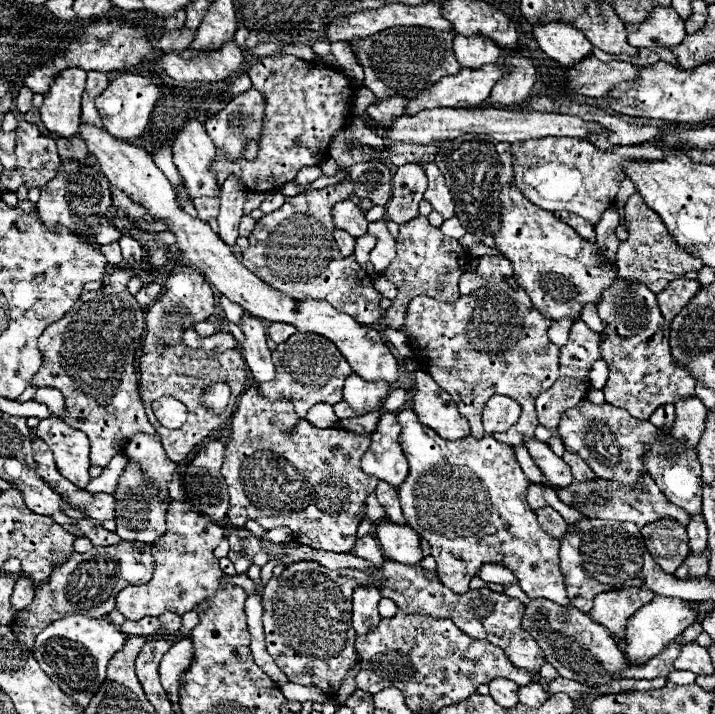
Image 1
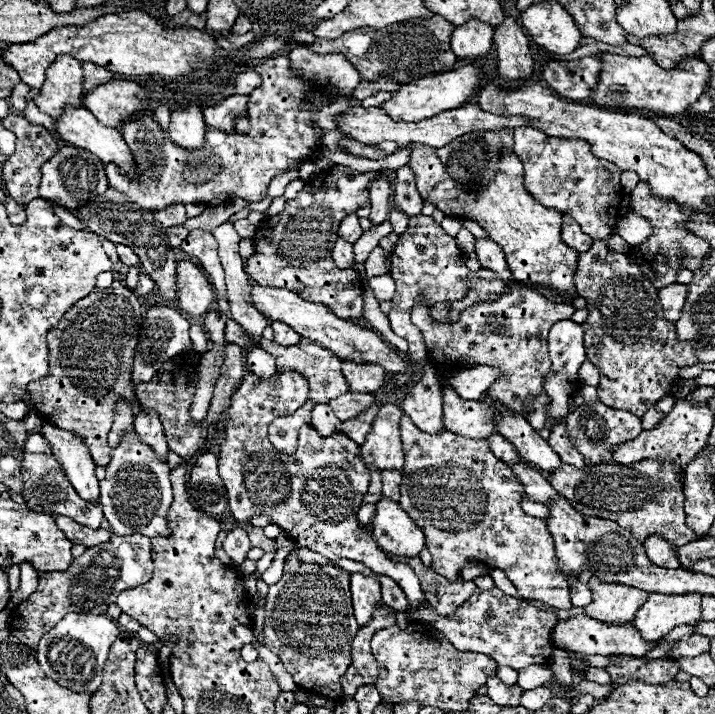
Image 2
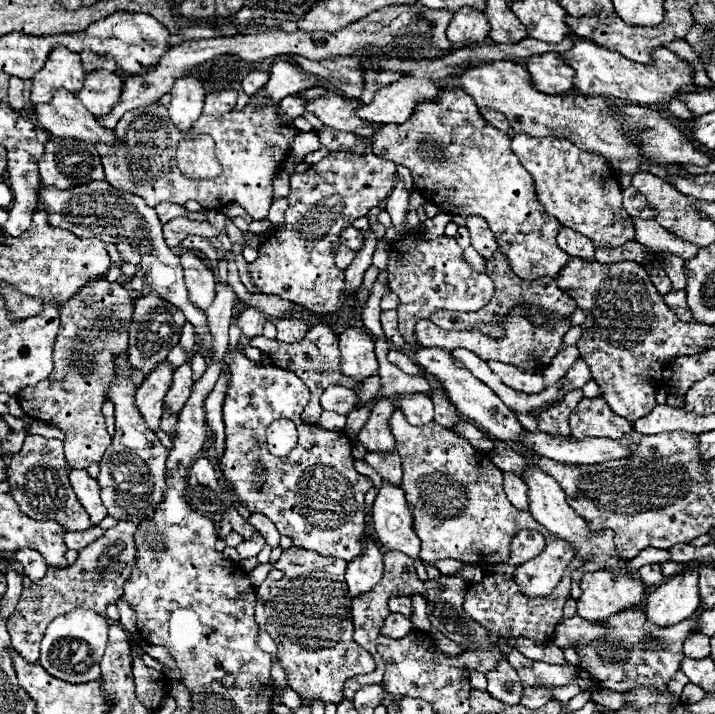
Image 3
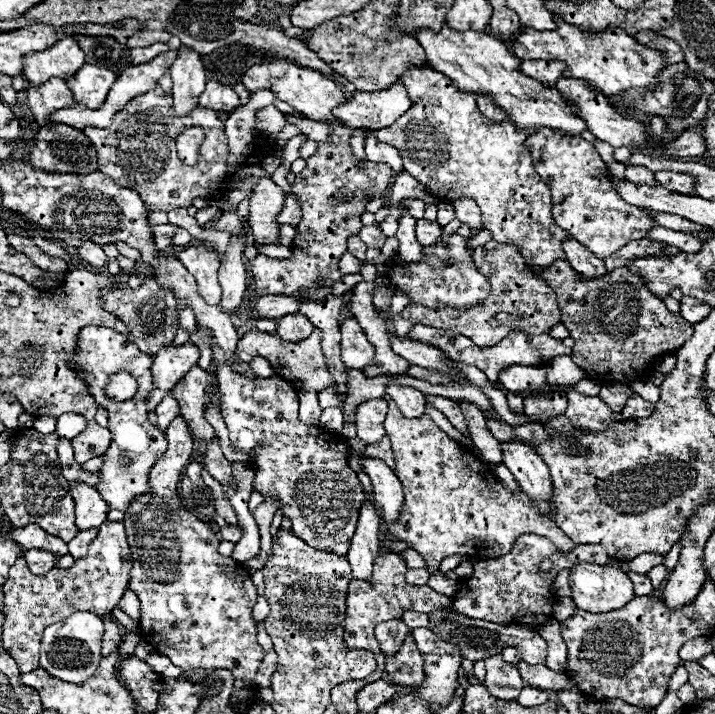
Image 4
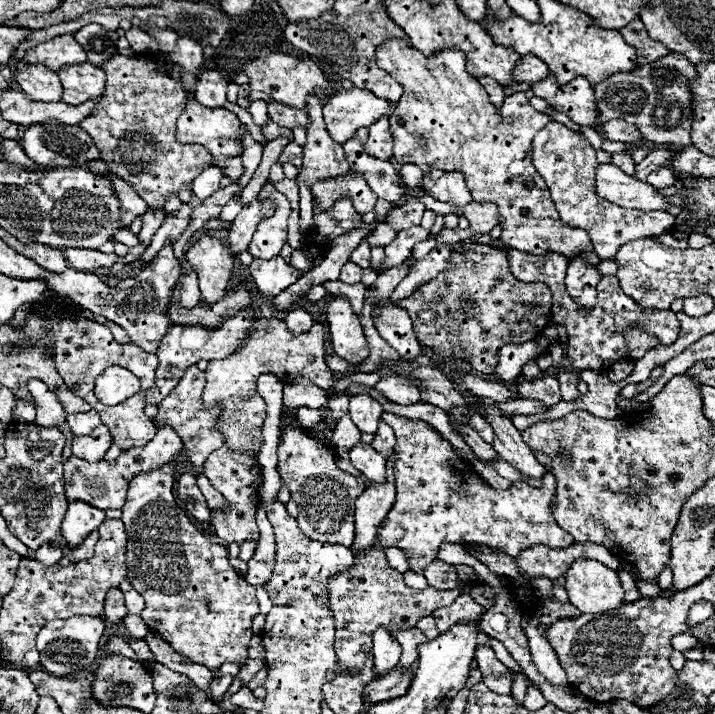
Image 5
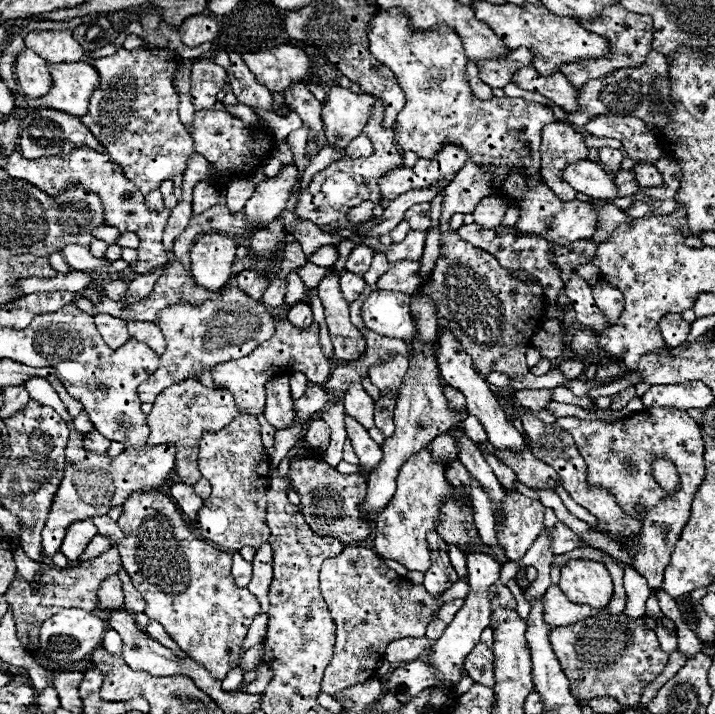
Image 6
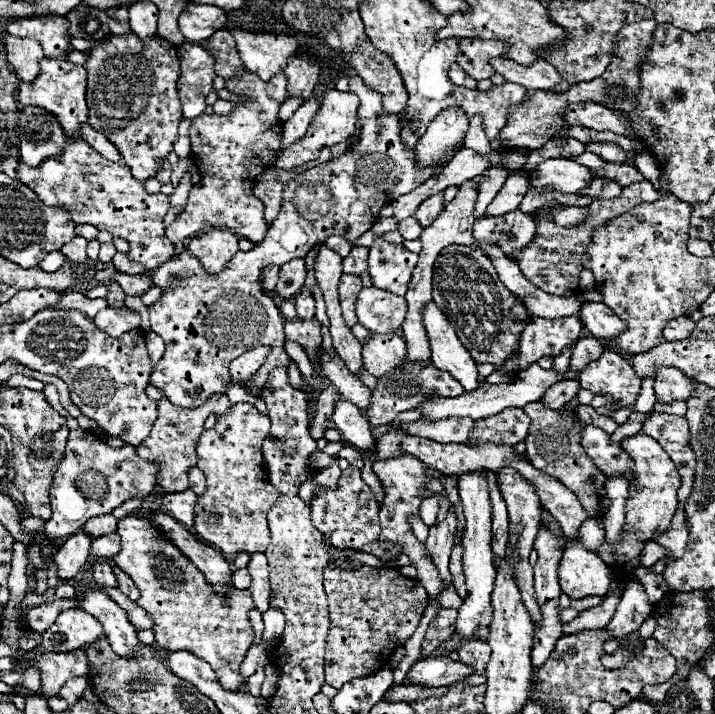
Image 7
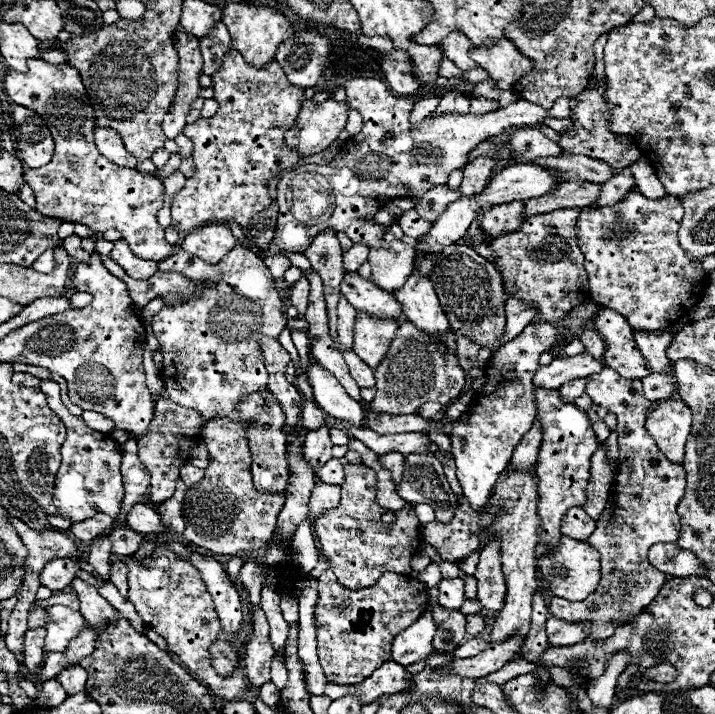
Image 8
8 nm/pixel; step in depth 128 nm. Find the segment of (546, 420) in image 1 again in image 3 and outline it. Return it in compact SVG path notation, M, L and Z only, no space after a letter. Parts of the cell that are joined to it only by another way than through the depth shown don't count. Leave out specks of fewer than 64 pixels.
M562 346L562 352L558 352L558 356L554 356L550 366L544 370L546 384L558 382L566 374L570 364L574 364L574 360L578 360L578 358L580 356L578 356L578 348L576 346Z

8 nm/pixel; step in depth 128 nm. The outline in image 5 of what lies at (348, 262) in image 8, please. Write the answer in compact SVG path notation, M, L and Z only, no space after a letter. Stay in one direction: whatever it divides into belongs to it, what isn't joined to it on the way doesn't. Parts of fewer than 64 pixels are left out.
M362 242L352 254L350 254L350 262L358 264L360 268L370 268L370 244L368 242Z

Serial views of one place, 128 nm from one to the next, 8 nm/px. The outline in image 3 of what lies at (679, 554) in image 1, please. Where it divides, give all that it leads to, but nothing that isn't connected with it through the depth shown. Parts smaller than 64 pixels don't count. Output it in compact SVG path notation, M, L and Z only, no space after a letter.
M646 564L646 566L642 566L638 570L638 576L640 576L640 580L642 580L646 590L650 590L652 586L658 586L664 580L664 576L660 572L660 564Z

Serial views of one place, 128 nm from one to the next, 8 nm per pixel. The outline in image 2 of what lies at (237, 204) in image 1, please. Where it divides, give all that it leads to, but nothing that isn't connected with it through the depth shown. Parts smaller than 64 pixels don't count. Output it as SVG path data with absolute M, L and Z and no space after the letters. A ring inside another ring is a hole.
M222 224L212 234L218 240L220 246L220 260L226 270L226 290L228 290L228 302L232 318L242 324L242 328L256 340L262 338L262 330L268 326L268 318L262 316L262 312L256 310L256 306L250 302L250 284L248 274L244 272L242 258L238 254L238 242L240 236L236 234L232 224ZM258 344L254 346L254 350L250 354L246 354L246 366L250 372L254 372L256 376L272 376L276 372L276 364L274 364L274 356L270 356L268 352L264 352Z

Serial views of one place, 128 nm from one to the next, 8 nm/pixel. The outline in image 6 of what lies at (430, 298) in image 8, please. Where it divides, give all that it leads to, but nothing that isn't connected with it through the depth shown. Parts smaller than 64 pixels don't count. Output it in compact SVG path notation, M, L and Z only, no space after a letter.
M442 328L436 344L438 344L436 358L438 358L438 370L440 370L442 380L444 380L446 384L454 384L454 388L458 388L458 390L466 396L468 412L474 414L474 416L482 422L482 426L486 428L488 440L490 440L496 448L510 448L510 450L522 450L522 448L526 448L526 444L524 444L522 436L518 434L518 430L506 420L506 414L504 414L504 410L502 410L502 404L500 404L500 400L494 396L494 392L490 390L490 384L486 384L486 380L474 370L472 358L462 350L462 346L458 344L458 338L454 338L452 330Z

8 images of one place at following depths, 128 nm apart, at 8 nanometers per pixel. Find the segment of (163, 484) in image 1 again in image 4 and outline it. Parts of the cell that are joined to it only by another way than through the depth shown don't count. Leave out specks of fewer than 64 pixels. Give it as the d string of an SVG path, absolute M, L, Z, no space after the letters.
M190 340L182 346L166 344L154 356L152 376L154 376L156 390L148 394L148 400L146 400L148 410L154 410L164 400L164 396L182 380L182 376L198 362L198 358L200 358L200 348Z

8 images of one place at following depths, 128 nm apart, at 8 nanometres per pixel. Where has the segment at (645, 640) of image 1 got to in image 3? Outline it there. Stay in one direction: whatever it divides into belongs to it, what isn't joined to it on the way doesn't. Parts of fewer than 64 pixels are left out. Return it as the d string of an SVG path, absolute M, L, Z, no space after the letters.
M688 568L652 590L644 610L652 624L670 626L692 616L698 606L698 572L694 568Z

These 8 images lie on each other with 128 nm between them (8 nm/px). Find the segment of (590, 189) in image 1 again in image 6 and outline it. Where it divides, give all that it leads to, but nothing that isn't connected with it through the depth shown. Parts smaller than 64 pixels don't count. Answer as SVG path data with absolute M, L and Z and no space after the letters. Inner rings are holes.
M552 122L542 130L540 154L542 154L540 174L544 182L556 192L558 198L574 200L576 190L572 190L564 180L560 180L558 172L562 172L562 168L574 160L588 158L588 148L582 140L582 134L578 134L574 128L562 122ZM594 204L594 210L598 214L598 226L596 226L596 232L594 232L594 244L600 244L602 240L608 240L610 238L610 232L618 226L618 224L628 224L630 218L620 210L616 208L614 204Z

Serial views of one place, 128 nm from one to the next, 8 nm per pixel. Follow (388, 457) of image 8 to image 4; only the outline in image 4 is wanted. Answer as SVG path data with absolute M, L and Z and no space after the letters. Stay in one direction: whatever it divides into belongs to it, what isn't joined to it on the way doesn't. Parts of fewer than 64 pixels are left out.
M392 400L388 404L390 404L390 410L384 420L384 428L392 442L392 452L396 460L394 472L398 480L402 482L404 506L400 510L398 520L394 520L394 524L386 532L386 538L404 540L412 550L416 550L424 558L428 572L438 572L440 562L450 554L462 554L470 560L504 556L506 552L514 548L516 538L520 538L522 534L544 536L550 542L554 542L562 552L570 552L570 548L576 546L552 520L540 514L540 510L536 508L536 502L526 492L522 490L512 492L504 488L480 458L476 458L470 450L458 446L446 432L442 432L434 424L434 420L428 414L422 414L410 420L398 412Z

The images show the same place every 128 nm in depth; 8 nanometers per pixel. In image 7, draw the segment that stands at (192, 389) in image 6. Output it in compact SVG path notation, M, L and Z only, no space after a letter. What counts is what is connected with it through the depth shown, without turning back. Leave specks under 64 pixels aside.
M212 396L204 406L200 408L178 408L170 404L170 400L162 398L158 400L158 418L152 426L150 436L136 446L136 452L146 462L158 462L162 468L158 468L156 484L162 492L182 492L188 488L188 476L186 470L190 466L196 466L196 444L198 436L204 430L206 418L214 414L224 414L230 408L228 396Z

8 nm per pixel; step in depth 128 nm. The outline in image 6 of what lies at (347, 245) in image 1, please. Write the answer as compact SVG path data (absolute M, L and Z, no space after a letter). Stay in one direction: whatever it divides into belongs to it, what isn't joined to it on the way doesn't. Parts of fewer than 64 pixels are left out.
M344 272L342 276L340 276L340 290L342 290L342 294L344 294L344 300L348 302L348 304L352 304L354 300L358 300L358 296L362 294L362 290L364 290L364 278L362 276L358 276L358 274L352 274L352 272Z

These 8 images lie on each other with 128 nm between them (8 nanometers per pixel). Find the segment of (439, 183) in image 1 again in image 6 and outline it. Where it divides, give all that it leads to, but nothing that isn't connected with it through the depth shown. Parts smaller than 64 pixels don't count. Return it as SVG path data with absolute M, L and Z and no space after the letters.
M378 8L374 18L368 22L368 40L370 40L370 52L384 64L388 66L400 88L406 94L406 106L400 110L394 132L398 146L402 150L412 150L418 156L434 156L442 142L456 142L462 144L468 150L470 160L480 164L486 174L492 180L492 186L496 192L510 194L516 198L516 202L522 204L522 214L516 222L516 228L520 232L536 232L542 238L556 242L556 244L572 244L574 240L586 238L590 240L594 230L596 230L596 212L592 204L580 202L580 200L560 200L554 196L554 192L544 184L540 176L540 132L546 124L554 122L554 114L550 108L524 100L524 98L490 98L490 100L480 100L476 98L464 78L464 64L468 62L462 46L462 38L454 32L450 26L436 26L430 30L414 30L410 28L410 16L402 8Z

